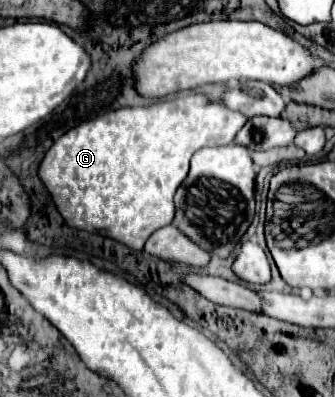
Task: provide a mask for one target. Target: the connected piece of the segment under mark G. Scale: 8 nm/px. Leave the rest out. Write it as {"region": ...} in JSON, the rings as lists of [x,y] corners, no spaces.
{"region":[[[181,94],[157,100],[149,106],[125,106],[65,132],[45,154],[39,166],[39,178],[51,192],[53,202],[69,226],[115,238],[135,250],[143,250],[147,238],[153,234],[145,246],[145,252],[169,262],[205,266],[209,262],[209,254],[187,238],[175,224],[171,224],[175,216],[173,196],[189,172],[193,152],[205,146],[223,146],[233,142],[235,134],[247,120],[249,118],[245,114],[229,110],[223,100],[213,102],[205,94]]]}

